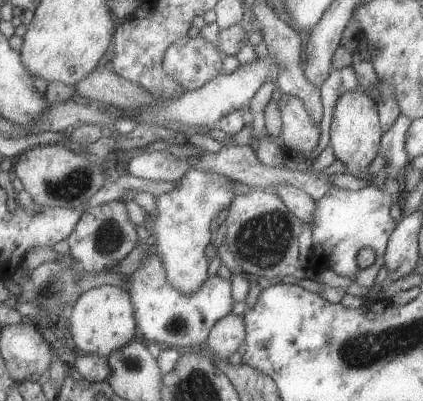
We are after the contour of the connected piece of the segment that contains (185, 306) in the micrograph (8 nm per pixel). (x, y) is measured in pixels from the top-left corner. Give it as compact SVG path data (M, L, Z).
M153 251L132 275L126 276L133 317L145 343L165 343L181 352L198 349L209 330L221 317L232 311L231 282L215 274L208 277L192 294L179 293L167 280L164 265Z

